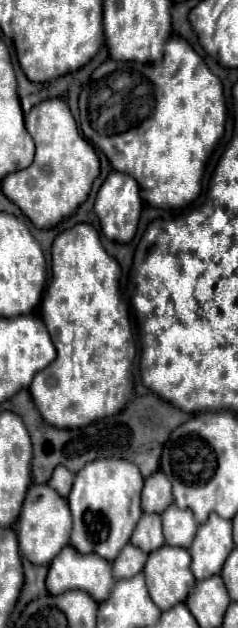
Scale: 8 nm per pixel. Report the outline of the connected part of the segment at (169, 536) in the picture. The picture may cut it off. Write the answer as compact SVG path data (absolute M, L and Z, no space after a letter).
M174 503L162 513L162 523L164 523L164 539L168 545L172 547L184 547L188 549L198 523L194 519L194 515L188 509L178 509Z

